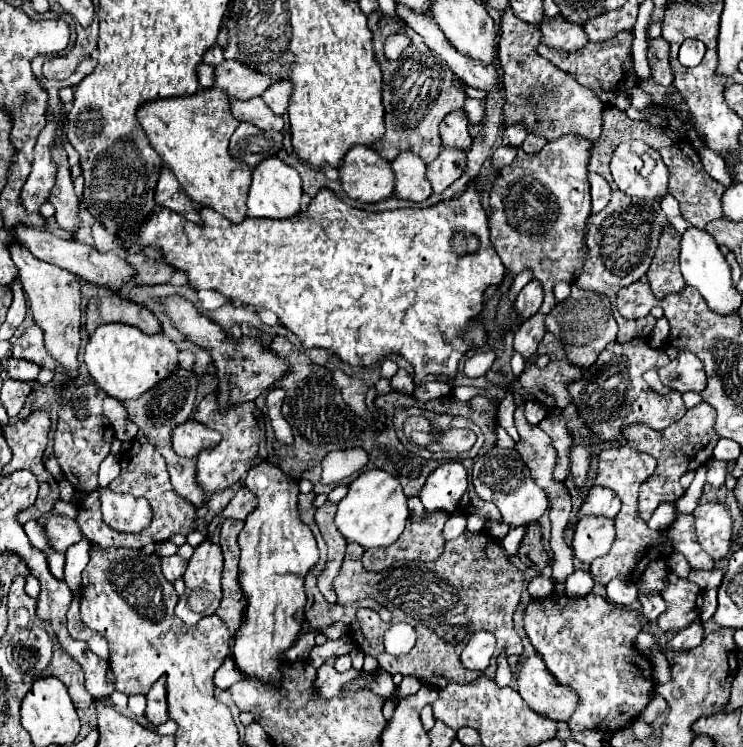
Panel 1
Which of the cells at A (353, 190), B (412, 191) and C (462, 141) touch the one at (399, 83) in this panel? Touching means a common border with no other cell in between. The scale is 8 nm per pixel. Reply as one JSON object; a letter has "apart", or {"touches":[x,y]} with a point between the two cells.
{"A":{"touches":[380,154]},"B":{"touches":[413,152]},"C":{"touches":[442,122]}}

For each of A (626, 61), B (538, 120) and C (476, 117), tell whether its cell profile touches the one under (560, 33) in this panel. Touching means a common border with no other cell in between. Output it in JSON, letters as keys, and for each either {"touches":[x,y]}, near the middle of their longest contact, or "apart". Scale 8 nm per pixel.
{"A":{"touches":[563,50]},"B":{"touches":[541,34]},"C":"apart"}

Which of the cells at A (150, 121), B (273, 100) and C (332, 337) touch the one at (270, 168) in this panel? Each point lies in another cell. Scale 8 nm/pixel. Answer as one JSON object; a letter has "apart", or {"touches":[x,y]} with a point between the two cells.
{"A":{"touches":[247,192]},"B":"apart","C":{"touches":[274,219]}}

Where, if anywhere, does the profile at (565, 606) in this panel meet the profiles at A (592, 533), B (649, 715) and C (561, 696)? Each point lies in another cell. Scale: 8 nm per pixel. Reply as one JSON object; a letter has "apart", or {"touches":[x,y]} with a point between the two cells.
{"A":"apart","B":{"touches":[645,707]},"C":{"touches":[561,684]}}

